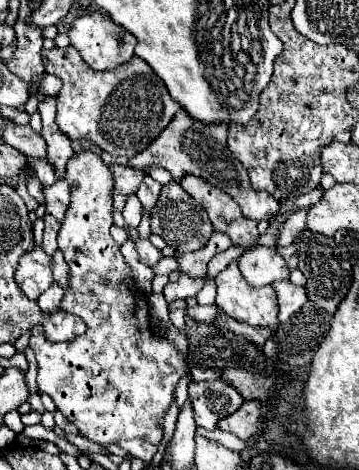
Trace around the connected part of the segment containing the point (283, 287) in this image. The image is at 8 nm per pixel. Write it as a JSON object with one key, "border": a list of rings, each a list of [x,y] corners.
{"border":[[[274,281],[272,287],[278,295],[278,321],[284,323],[306,303],[306,289],[290,281]]]}

